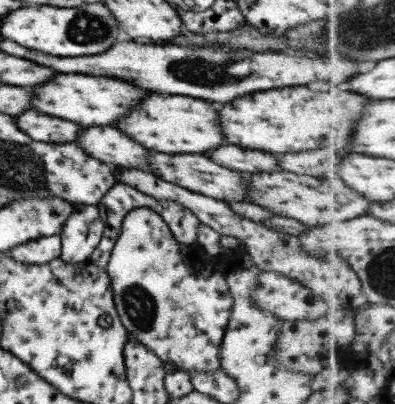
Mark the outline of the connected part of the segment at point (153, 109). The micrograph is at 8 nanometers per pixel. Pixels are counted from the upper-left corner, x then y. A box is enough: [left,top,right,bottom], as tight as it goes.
[117,94,225,154]

